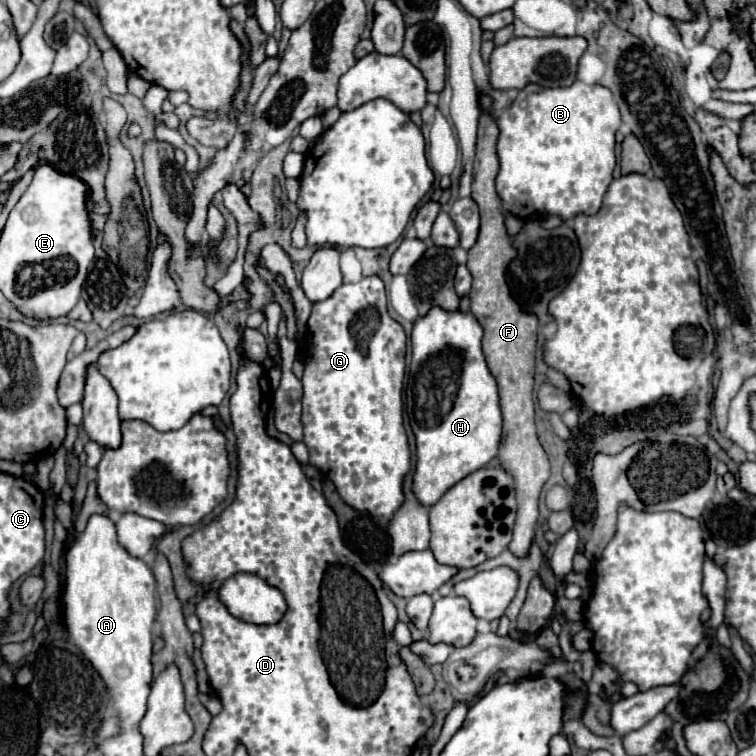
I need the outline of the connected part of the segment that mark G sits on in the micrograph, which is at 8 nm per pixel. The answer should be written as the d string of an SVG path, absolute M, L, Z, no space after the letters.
M368 276L356 284L342 284L330 298L312 306L306 336L302 442L308 448L308 464L316 466L334 482L340 498L348 506L390 518L404 502L402 480L410 470L410 448L402 417L406 334L404 328L388 314L384 282L378 276Z

